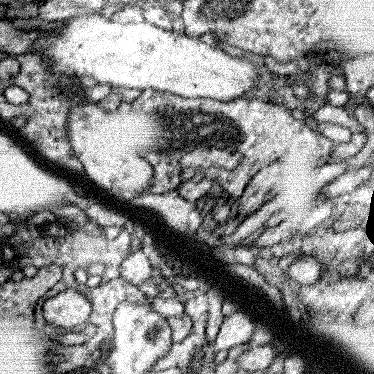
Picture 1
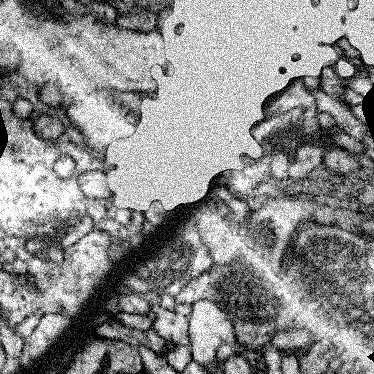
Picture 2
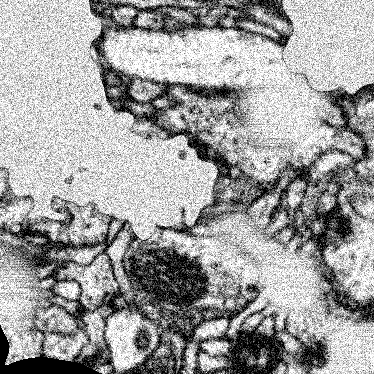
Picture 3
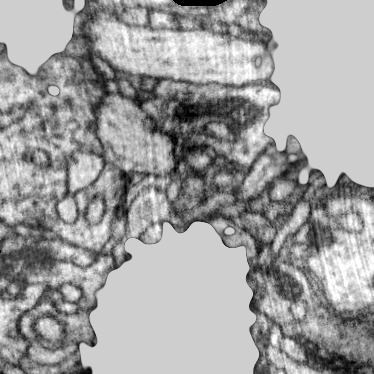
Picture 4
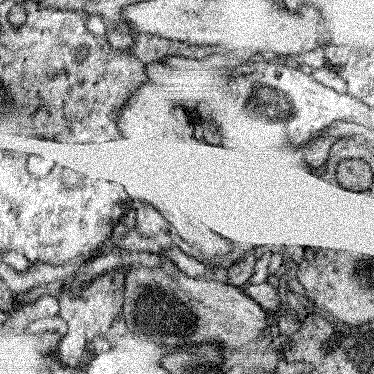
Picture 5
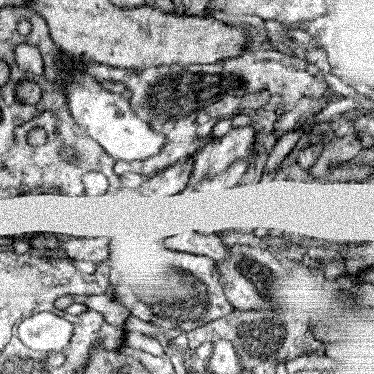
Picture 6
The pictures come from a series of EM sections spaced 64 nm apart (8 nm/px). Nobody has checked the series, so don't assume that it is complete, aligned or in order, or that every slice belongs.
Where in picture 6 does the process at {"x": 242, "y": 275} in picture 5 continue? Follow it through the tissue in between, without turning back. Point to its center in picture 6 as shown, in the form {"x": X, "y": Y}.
{"x": 296, "y": 119}

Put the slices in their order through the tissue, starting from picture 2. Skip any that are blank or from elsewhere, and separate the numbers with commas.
2, 6, 1, 4, 3, 5

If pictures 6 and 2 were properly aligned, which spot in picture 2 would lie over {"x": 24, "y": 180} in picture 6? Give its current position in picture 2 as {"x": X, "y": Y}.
{"x": 52, "y": 215}

